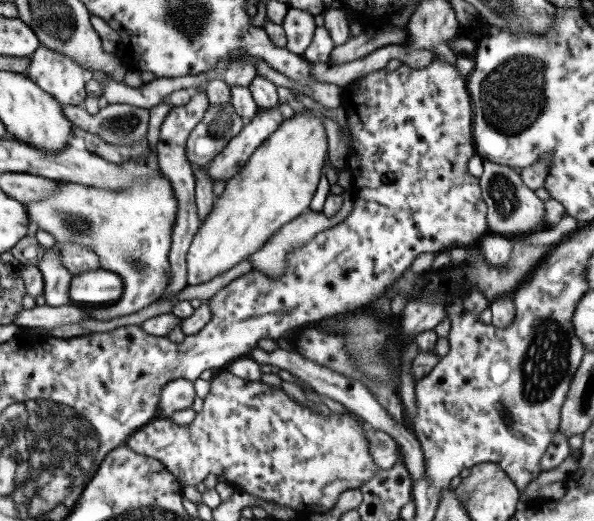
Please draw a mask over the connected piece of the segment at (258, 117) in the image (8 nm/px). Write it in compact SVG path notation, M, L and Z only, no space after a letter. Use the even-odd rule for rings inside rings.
M277 106L269 109L258 108L255 116L249 123L244 123L240 132L229 140L223 150L216 154L211 162L203 165L211 181L222 179L227 182L227 179L238 172L257 146L279 128L283 120Z

